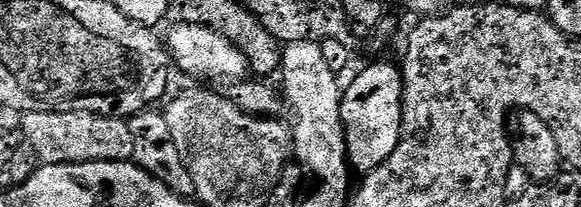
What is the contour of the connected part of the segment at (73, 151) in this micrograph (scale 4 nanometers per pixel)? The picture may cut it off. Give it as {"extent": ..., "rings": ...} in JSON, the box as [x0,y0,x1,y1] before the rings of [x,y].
{"extent":[19,111,134,165],"rings":[[[34,111],[19,118],[19,132],[34,149],[37,162],[46,165],[81,165],[95,161],[126,161],[134,151],[134,135],[122,117],[99,117],[93,113]]]}

